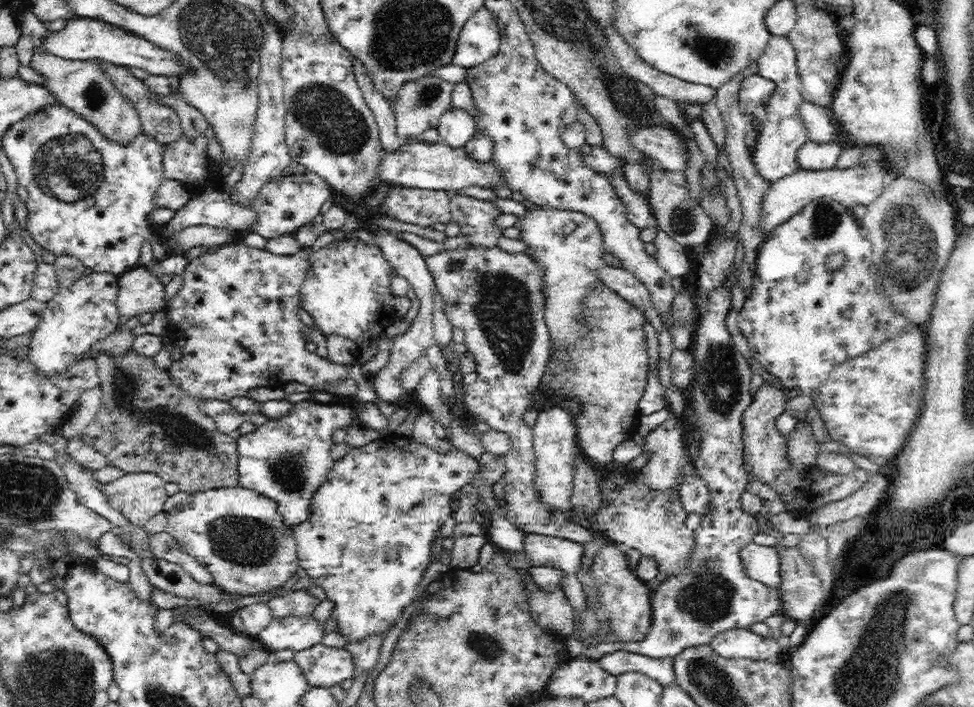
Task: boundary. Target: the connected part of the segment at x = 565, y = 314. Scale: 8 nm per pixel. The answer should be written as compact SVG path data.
M539 207L528 212L526 219L518 218L516 225L520 225L520 238L525 240L537 254L537 260L546 267L544 288L548 299L546 323L551 336L560 344L570 342L576 338L576 306L578 300L588 292L588 284L597 280L594 268L605 264L601 254L602 235L599 224L583 212L571 210L556 210Z

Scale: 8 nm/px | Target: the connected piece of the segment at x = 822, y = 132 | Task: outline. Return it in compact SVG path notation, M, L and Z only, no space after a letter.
M803 100L798 112L809 141L828 144L835 141L835 128L832 114L823 106Z

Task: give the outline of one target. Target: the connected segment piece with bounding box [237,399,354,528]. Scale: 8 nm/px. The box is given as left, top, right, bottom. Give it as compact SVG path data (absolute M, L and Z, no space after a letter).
M314 400L296 403L292 412L280 420L272 419L255 431L237 439L240 484L272 500L277 514L288 528L308 519L315 491L324 483L335 461L330 458L332 433L354 421L347 406Z

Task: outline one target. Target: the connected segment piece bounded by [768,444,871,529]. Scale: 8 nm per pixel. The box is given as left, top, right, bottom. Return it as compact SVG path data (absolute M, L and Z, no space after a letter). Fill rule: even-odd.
M787 444L782 448L782 459L786 459L786 463L782 464L782 470L778 472L778 476L774 476L774 479L768 485L772 490L776 491L780 500L784 502L784 510L786 512L796 518L810 521L813 529L814 525L816 525L814 515L821 511L822 507L832 505L854 495L854 492L862 488L871 476L869 471L857 466L853 468L850 474L844 475L840 472L825 470L817 462L806 464L806 466L797 464L795 458L789 453Z

